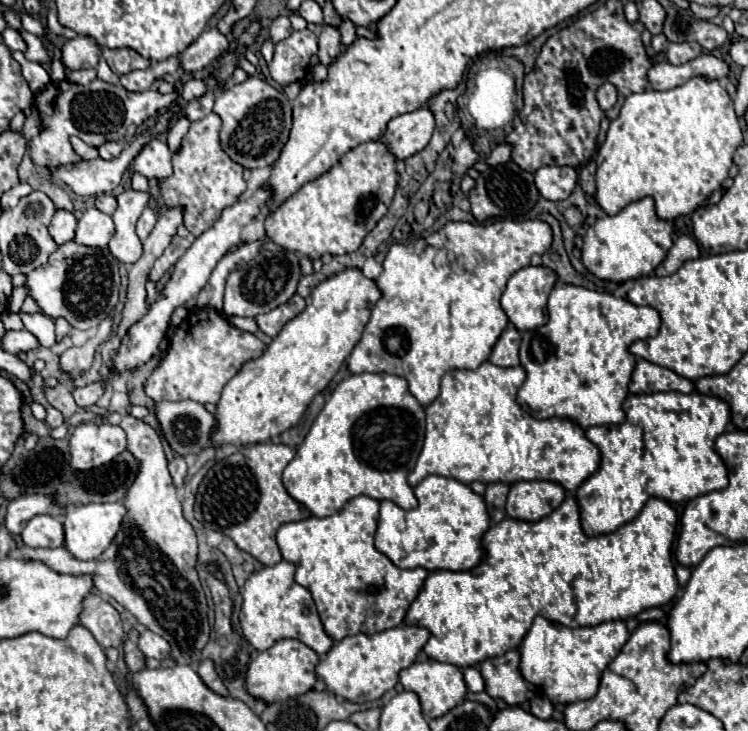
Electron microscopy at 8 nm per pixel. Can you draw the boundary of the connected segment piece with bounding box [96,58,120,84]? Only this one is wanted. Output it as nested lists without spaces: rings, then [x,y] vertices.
[[[104,58],[100,60],[100,64],[98,64],[96,72],[98,72],[98,78],[100,78],[100,80],[104,80],[104,82],[110,82],[110,84],[118,84],[118,82],[120,82],[120,76],[118,76],[116,72],[112,72],[112,70],[110,70],[110,66],[106,64],[106,60],[104,60]]]

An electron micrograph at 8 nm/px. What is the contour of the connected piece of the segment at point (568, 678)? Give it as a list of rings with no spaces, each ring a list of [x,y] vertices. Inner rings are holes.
[[[538,616],[520,644],[520,674],[526,682],[544,692],[552,704],[588,700],[598,692],[602,670],[610,664],[610,660],[614,660],[614,656],[626,644],[628,636],[630,634],[624,620],[570,630],[562,624]]]

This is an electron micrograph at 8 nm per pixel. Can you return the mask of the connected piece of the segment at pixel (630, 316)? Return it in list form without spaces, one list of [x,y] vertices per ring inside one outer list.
[[[572,284],[554,286],[546,308],[548,322],[522,334],[520,364],[526,370],[526,380],[518,390],[518,404],[522,408],[528,406],[540,418],[568,418],[582,430],[598,424],[620,424],[626,418],[622,400],[628,396],[628,382],[636,364],[628,346],[636,340],[656,336],[660,314],[650,306],[636,306],[624,298],[614,298],[608,292],[594,292]]]

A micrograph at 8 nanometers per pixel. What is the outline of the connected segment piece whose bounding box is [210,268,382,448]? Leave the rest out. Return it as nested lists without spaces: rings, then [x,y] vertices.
[[[350,268],[324,280],[312,290],[312,302],[290,320],[264,354],[246,362],[238,374],[224,386],[216,404],[216,424],[210,442],[220,448],[226,444],[246,446],[270,442],[284,430],[298,424],[308,404],[320,394],[340,370],[352,348],[358,344],[370,318],[370,304],[382,296],[360,270]]]

